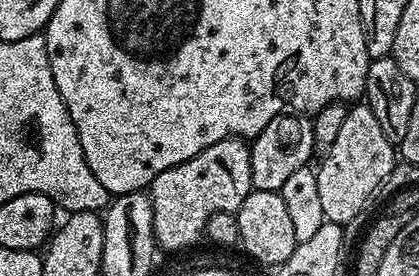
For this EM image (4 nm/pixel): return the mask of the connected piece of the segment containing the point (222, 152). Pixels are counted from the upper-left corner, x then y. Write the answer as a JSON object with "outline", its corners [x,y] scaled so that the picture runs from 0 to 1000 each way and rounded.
{"outline":[[[551,500],[527,507],[496,543],[477,543],[449,587],[430,587],[401,616],[368,634],[358,663],[353,707],[363,732],[363,819],[368,822],[368,877],[379,902],[399,899],[406,913],[425,913],[432,899],[453,899],[475,866],[484,866],[492,808],[506,775],[527,768],[566,772],[585,710],[599,696],[597,529],[585,504]]]}

